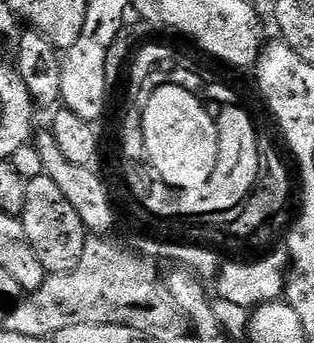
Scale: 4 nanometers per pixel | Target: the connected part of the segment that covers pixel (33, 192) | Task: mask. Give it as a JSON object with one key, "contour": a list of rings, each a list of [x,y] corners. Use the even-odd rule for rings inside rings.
{"contour":[[[45,173],[38,178],[28,179],[27,204],[23,204],[19,217],[27,232],[27,240],[31,240],[31,248],[35,248],[35,256],[39,256],[39,264],[43,264],[46,275],[71,272],[75,264],[79,264],[77,250],[85,247],[87,231],[83,220],[79,220],[79,212],[71,208],[67,196],[63,196],[55,180]]]}

